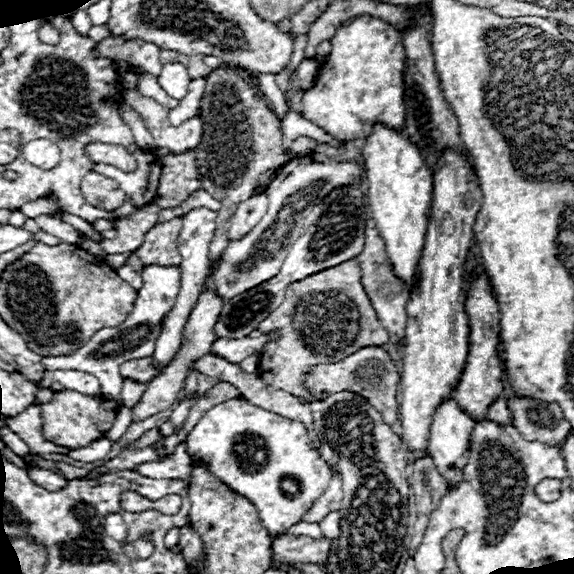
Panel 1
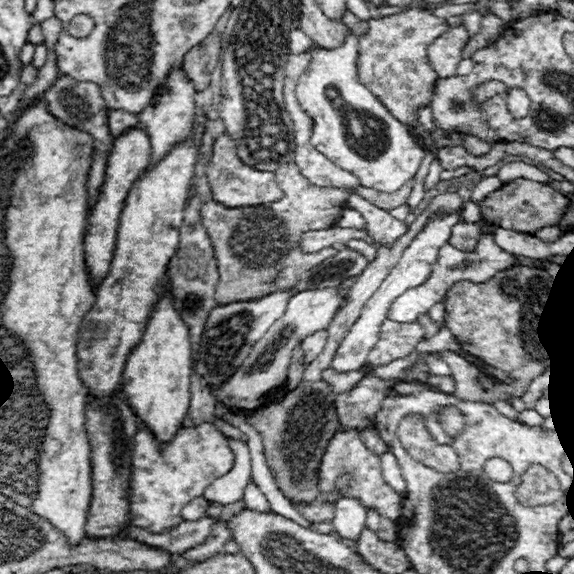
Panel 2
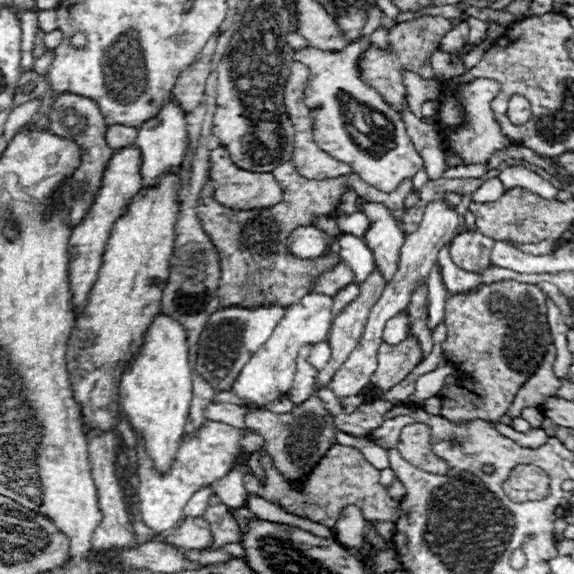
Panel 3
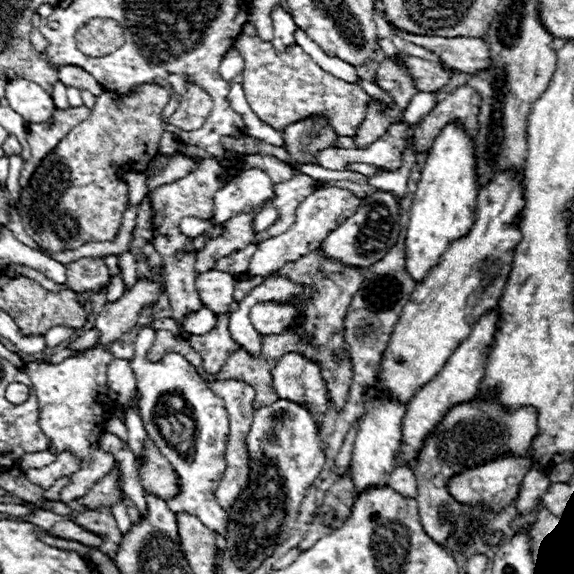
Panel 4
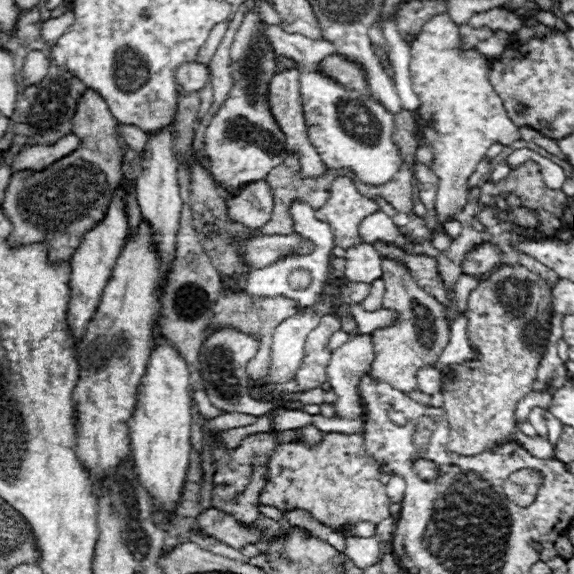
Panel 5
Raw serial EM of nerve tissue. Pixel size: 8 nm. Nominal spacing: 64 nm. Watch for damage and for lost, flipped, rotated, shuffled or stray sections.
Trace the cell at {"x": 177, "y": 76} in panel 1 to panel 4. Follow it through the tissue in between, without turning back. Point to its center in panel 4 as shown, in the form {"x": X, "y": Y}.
{"x": 283, "y": 24}

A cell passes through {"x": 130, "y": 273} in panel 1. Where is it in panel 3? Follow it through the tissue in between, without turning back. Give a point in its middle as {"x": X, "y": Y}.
{"x": 438, "y": 292}

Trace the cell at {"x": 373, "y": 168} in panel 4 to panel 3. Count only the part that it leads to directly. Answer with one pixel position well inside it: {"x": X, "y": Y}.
{"x": 296, "y": 441}

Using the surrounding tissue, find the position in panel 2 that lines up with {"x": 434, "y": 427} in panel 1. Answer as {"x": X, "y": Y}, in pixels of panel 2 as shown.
{"x": 182, "y": 112}

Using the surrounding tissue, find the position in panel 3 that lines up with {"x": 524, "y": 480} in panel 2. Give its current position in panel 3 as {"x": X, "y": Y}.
{"x": 515, "y": 480}

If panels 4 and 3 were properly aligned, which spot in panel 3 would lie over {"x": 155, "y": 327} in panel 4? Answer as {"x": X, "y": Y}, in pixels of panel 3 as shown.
{"x": 408, "y": 211}

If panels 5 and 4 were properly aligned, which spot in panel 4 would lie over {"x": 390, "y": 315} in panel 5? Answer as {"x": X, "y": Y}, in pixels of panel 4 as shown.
{"x": 196, "y": 231}

